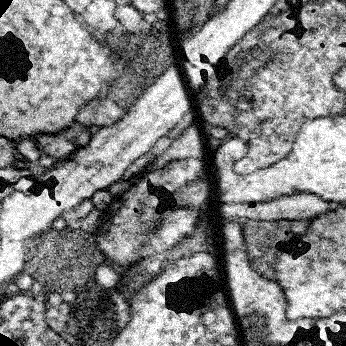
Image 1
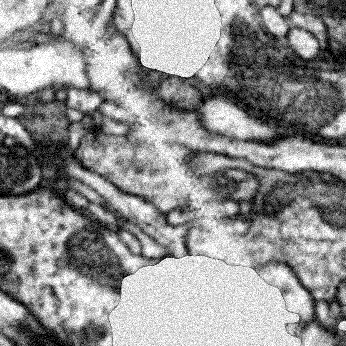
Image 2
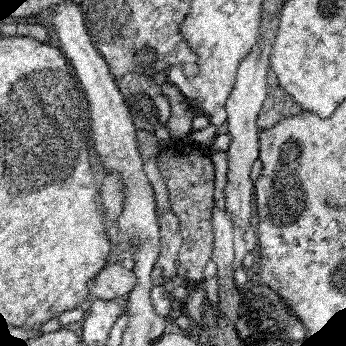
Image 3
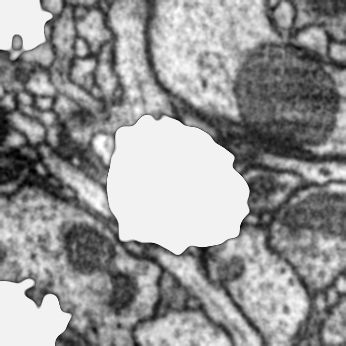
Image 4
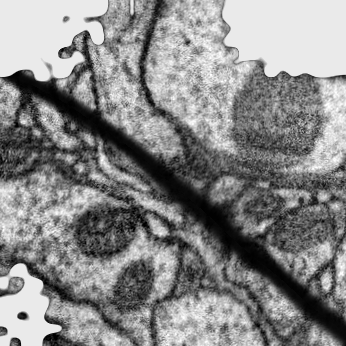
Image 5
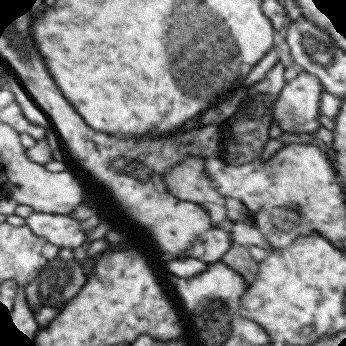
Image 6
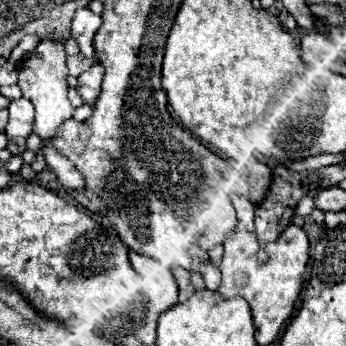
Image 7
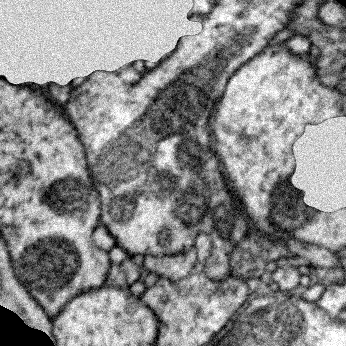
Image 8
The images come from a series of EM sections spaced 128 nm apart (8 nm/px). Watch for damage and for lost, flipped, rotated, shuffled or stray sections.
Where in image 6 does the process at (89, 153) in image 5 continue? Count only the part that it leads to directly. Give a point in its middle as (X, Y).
(63, 230)

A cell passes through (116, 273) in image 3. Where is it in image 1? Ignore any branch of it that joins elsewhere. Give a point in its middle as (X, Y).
(60, 146)

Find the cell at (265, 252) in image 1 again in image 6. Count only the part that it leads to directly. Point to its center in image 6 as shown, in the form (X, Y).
(237, 257)

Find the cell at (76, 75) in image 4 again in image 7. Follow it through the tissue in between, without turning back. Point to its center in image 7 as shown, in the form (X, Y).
(77, 66)

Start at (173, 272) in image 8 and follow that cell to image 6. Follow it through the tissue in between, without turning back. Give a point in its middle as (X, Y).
(185, 179)

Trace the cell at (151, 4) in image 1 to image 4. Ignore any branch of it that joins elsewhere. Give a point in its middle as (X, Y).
(315, 39)

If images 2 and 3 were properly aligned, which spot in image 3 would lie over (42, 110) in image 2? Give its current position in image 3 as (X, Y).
(196, 322)

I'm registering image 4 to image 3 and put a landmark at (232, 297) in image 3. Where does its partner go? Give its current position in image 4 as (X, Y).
(38, 150)

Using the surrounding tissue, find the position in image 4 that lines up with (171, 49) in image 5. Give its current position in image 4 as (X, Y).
(184, 32)

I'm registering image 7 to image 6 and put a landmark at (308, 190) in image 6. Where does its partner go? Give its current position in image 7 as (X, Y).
(272, 276)

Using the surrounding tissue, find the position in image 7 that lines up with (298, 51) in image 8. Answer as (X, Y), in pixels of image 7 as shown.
(206, 8)

